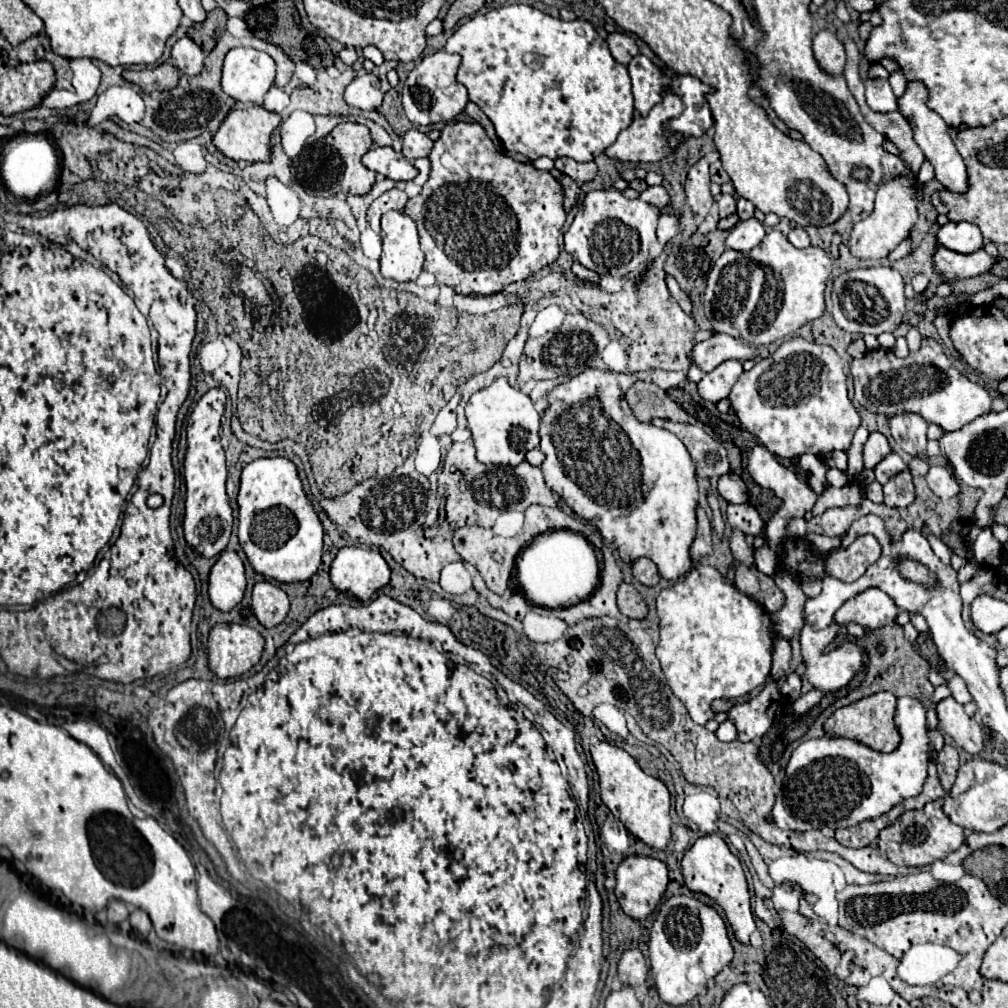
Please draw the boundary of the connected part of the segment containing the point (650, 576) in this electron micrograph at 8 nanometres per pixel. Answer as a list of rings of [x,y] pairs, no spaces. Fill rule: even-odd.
[[[638,558],[632,562],[632,570],[634,570],[634,576],[646,584],[646,586],[654,586],[660,582],[660,576],[658,576],[658,568],[656,564],[650,560],[650,558]]]

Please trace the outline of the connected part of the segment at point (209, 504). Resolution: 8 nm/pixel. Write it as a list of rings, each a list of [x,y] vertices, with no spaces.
[[[222,388],[208,390],[194,406],[188,424],[188,452],[184,460],[186,480],[186,514],[184,514],[184,538],[202,556],[212,558],[220,554],[230,538],[234,514],[226,496],[226,456],[220,442],[220,418],[224,414],[226,394]]]

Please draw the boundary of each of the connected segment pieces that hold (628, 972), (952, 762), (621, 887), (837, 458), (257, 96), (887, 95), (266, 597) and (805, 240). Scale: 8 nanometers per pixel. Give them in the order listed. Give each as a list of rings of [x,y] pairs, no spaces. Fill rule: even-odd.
[[[638,948],[624,950],[620,964],[618,964],[618,976],[620,976],[622,984],[630,984],[634,988],[646,982],[648,966],[646,966],[646,958],[642,956],[642,952]]]
[[[944,744],[944,748],[938,752],[938,778],[944,786],[944,790],[948,792],[956,780],[956,772],[960,768],[960,760],[958,760],[958,750],[950,744]]]
[[[626,856],[616,868],[616,898],[622,910],[644,920],[668,886],[668,868],[650,856]]]
[[[830,452],[822,458],[822,462],[830,468],[840,468],[840,470],[846,470],[848,462],[846,462],[846,454],[844,452]]]
[[[232,48],[224,58],[222,90],[238,102],[262,104],[276,78],[276,62],[256,48]]]
[[[868,78],[866,82],[866,100],[874,112],[892,112],[896,110],[896,96],[888,80]]]
[[[262,580],[254,584],[252,610],[262,626],[274,628],[286,618],[290,610],[290,600],[282,588],[274,586],[268,580]]]
[[[794,228],[794,230],[788,234],[788,240],[790,240],[790,244],[796,246],[796,248],[808,248],[808,246],[810,246],[810,238],[808,238],[808,234],[806,234],[804,228]]]

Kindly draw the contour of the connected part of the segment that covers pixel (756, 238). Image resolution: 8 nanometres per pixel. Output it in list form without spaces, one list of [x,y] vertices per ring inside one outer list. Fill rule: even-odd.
[[[750,218],[744,222],[738,222],[732,230],[730,236],[726,238],[726,246],[732,250],[740,250],[740,252],[750,252],[754,246],[758,246],[762,242],[762,238],[766,236],[766,228],[760,220]]]

